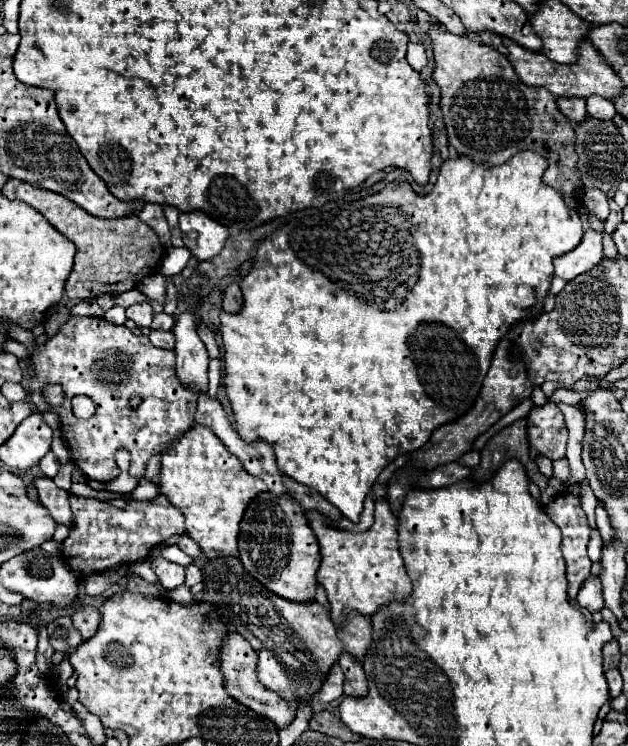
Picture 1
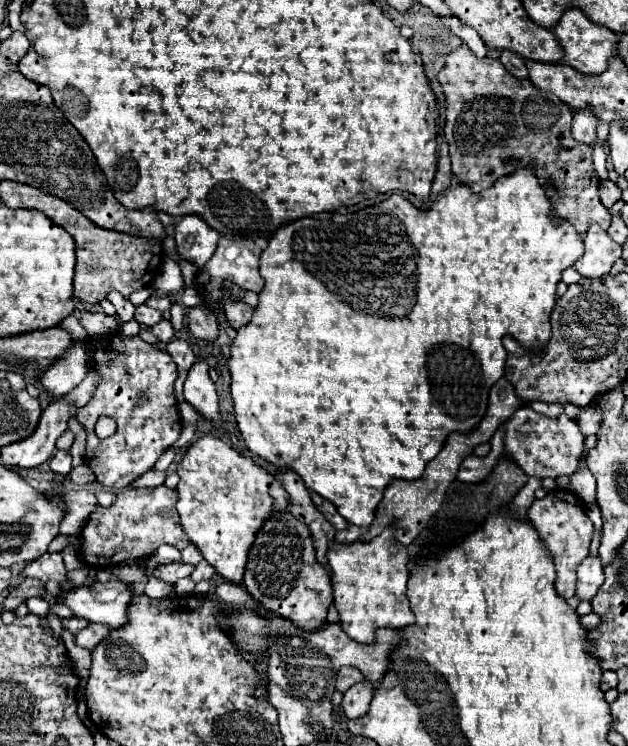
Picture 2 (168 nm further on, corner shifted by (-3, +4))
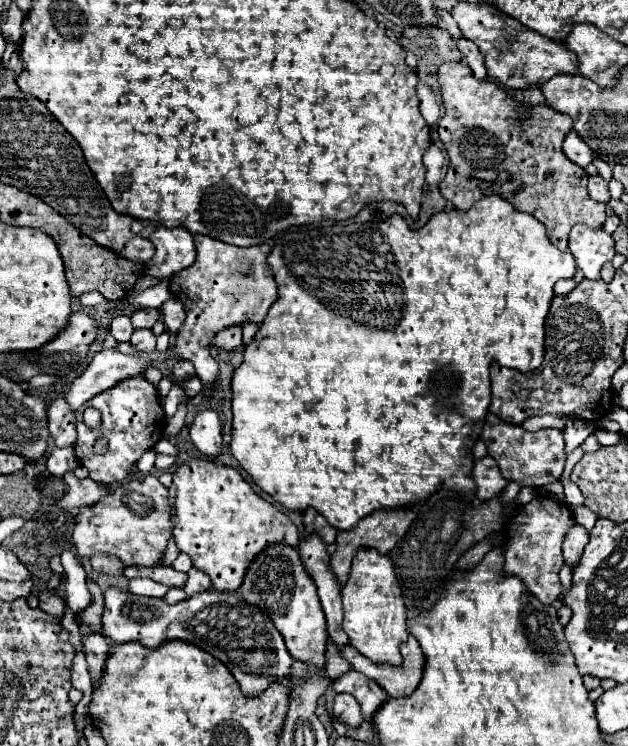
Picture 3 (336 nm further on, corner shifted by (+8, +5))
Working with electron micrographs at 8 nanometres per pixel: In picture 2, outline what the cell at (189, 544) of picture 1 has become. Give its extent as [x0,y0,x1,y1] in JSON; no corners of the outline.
[181,543,203,565]

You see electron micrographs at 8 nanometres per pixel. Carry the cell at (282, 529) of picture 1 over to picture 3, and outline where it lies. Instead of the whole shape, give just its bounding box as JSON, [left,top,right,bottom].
[240,544,328,672]

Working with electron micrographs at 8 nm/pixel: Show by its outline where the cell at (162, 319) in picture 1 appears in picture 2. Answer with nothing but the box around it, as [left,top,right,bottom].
[149,319,175,343]

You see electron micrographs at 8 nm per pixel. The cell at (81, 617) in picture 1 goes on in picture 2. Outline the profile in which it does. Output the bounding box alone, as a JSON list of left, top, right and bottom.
[75,623,109,649]

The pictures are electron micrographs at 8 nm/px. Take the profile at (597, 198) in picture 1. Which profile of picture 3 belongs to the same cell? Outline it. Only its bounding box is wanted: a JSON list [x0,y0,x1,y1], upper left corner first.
[588,174,610,204]

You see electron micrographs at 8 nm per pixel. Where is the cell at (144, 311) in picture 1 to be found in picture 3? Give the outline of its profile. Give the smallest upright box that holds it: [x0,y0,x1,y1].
[130,308,160,328]

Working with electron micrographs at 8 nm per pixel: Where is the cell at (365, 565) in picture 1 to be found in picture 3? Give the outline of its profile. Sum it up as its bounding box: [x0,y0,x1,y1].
[342,550,408,666]

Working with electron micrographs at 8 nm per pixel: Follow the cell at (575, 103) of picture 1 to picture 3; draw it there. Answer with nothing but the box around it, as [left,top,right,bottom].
[564,130,592,168]

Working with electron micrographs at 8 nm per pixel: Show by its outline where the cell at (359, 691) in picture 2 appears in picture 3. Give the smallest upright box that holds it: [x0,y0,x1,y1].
[334,694,362,728]

